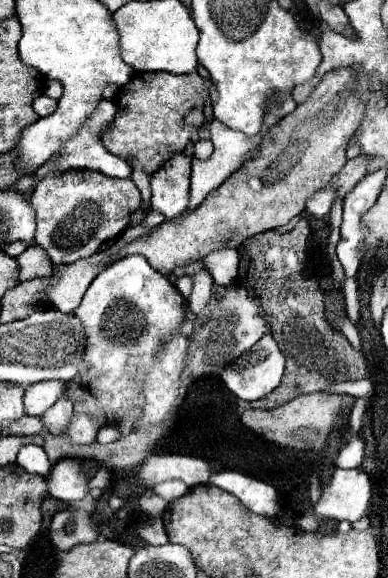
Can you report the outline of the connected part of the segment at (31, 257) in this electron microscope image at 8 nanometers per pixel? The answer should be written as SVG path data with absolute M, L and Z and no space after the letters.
M30 245L18 257L18 265L20 265L20 281L28 281L36 277L52 277L54 271L48 253L38 245Z

